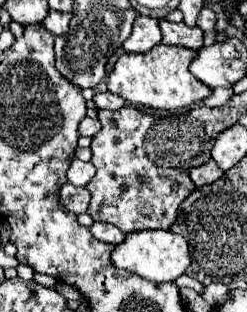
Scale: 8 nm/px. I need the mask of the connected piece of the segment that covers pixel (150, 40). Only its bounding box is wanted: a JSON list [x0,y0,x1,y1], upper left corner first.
[123,16,161,52]

